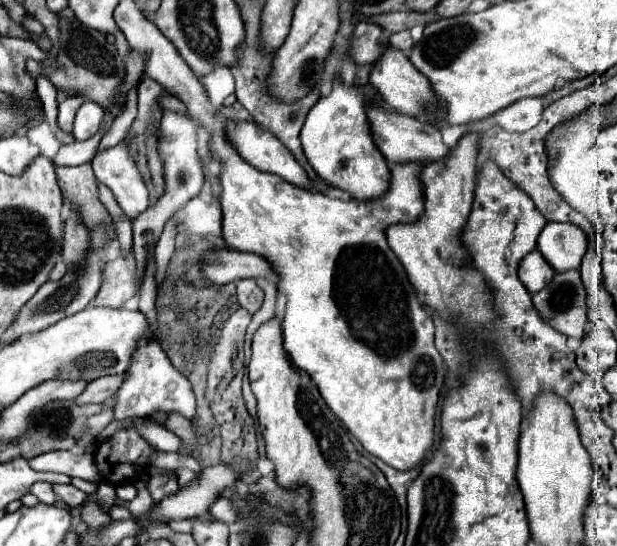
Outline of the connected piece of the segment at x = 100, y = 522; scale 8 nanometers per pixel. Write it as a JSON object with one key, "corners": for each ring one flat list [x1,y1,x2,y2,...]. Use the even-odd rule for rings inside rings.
{"corners":[[87,502,81,510,81,518,87,528,99,528,99,526,105,526,111,522,107,510,103,510,97,502]]}

